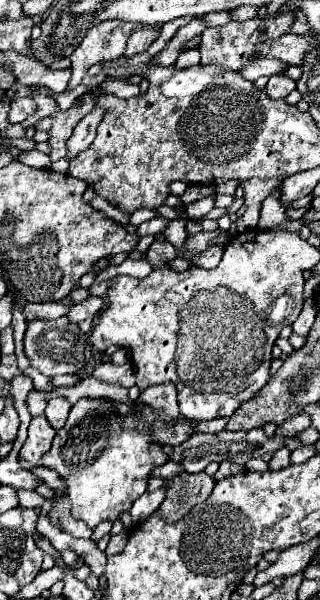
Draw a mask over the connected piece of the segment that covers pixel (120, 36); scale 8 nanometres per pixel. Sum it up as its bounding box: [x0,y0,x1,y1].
[66,20,162,90]

